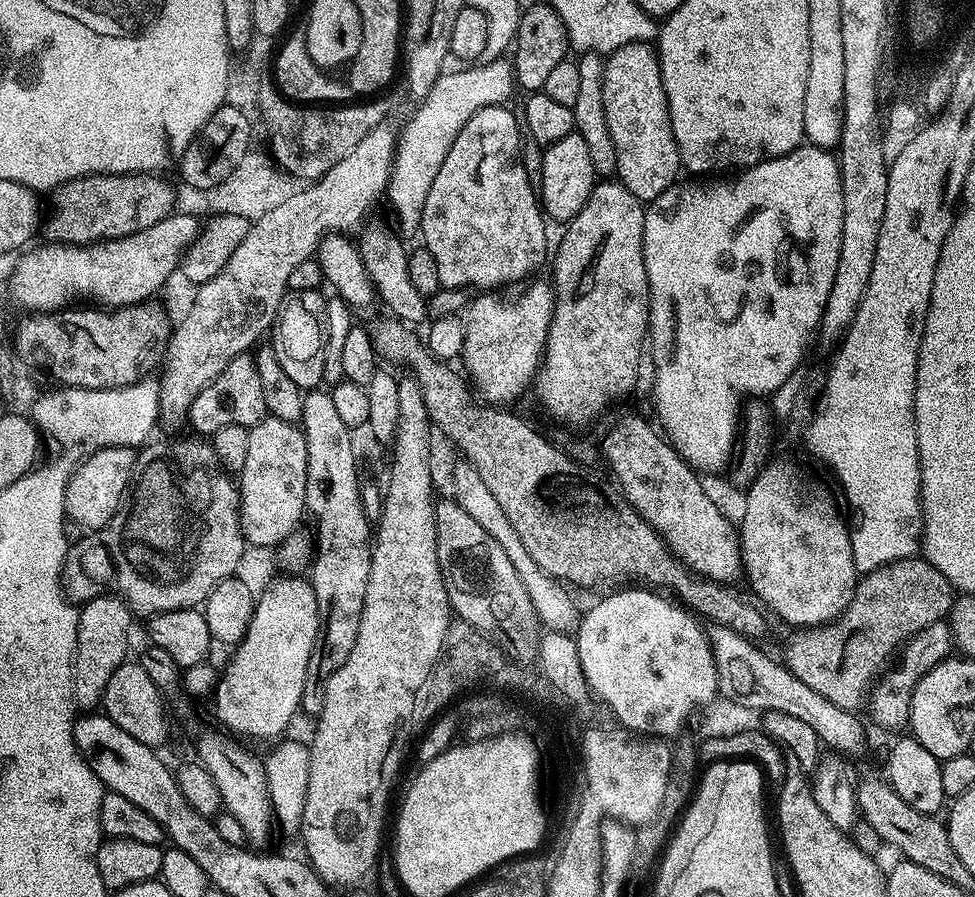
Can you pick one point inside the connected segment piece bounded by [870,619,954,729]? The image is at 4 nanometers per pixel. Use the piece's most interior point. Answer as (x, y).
(891, 699)

